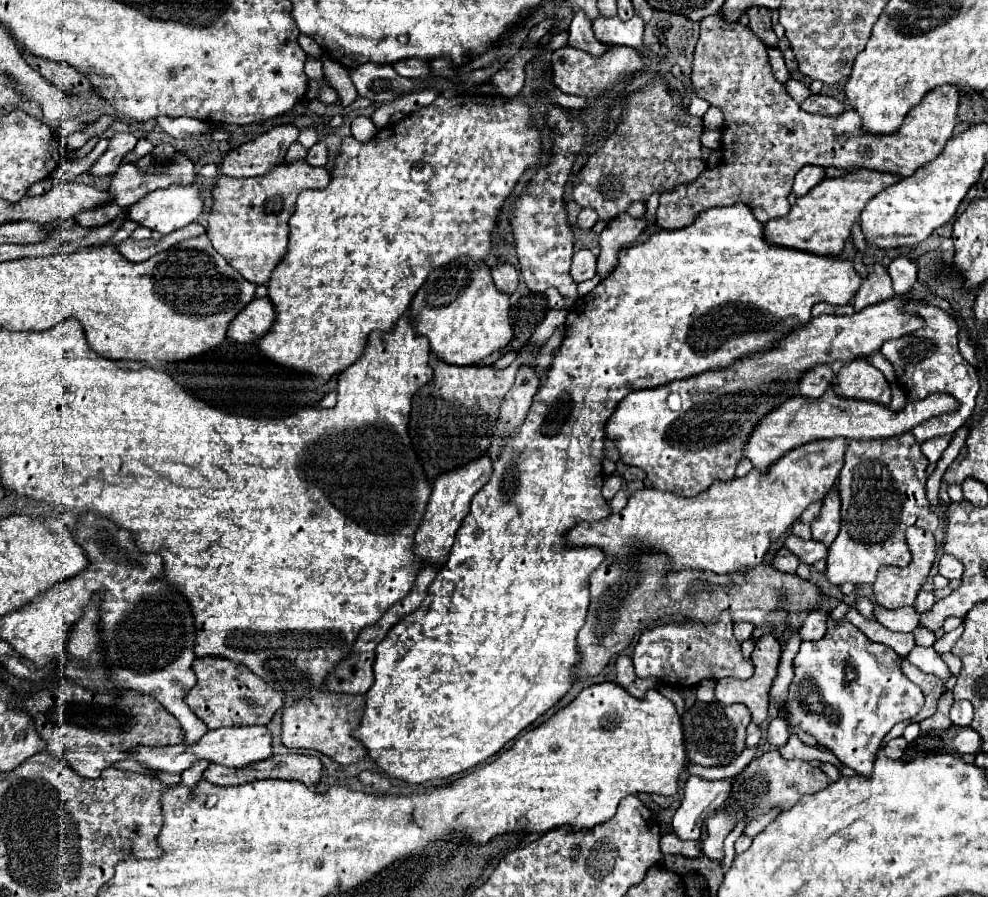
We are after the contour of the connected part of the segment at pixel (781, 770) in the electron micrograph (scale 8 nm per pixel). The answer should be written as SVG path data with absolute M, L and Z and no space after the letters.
M770 750L760 758L752 760L740 774L732 778L732 790L724 808L736 822L744 820L746 824L750 824L752 820L768 814L774 808L778 808L780 812L790 810L804 794L820 792L828 784L830 784L830 778L818 766L786 760L780 756L778 750Z

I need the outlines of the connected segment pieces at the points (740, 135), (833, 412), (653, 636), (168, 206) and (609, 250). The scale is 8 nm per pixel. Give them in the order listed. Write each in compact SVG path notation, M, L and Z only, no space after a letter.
M718 14L700 20L700 38L694 48L694 66L690 76L698 96L706 98L712 106L720 108L724 114L722 126L722 142L720 142L720 162L714 170L704 170L702 178L690 186L678 186L670 194L660 196L660 206L656 214L656 224L664 230L690 226L696 216L714 206L732 206L736 202L748 204L760 222L768 222L770 218L786 216L790 210L788 194L792 192L796 172L806 164L816 164L822 168L840 168L840 170L880 170L894 172L898 176L914 176L916 170L930 160L938 158L944 150L946 142L952 138L956 116L958 116L958 88L956 86L940 86L938 90L926 94L922 104L918 104L910 114L906 114L904 124L894 134L862 134L858 130L858 114L854 110L846 110L840 116L816 116L800 110L800 104L794 102L784 84L778 82L770 70L766 46L764 42L740 22L724 22Z
M834 384L820 398L806 398L806 396L792 396L768 412L752 430L748 442L744 444L744 456L754 464L754 468L766 470L774 460L778 460L784 452L814 440L838 438L844 436L848 440L876 440L876 438L892 438L910 432L914 426L950 410L956 410L960 402L954 400L950 394L934 392L920 400L906 398L906 406L894 412L890 406L882 406L878 402L864 402L854 398L842 398L836 394Z
M722 616L716 624L684 622L664 624L646 630L634 648L634 670L640 678L654 676L674 688L690 688L702 680L720 680L734 676L746 680L752 676L750 660L742 658L740 644L732 634L730 616Z
M198 182L192 184L172 184L164 190L154 190L150 192L146 198L142 198L140 202L130 206L130 220L138 222L140 226L146 226L150 230L158 230L160 234L168 234L174 232L178 228L184 228L192 222L196 222L196 218L202 214L204 210L204 198L202 198L202 188Z
M622 214L622 218L614 218L610 224L606 224L606 228L600 234L600 256L598 256L598 270L596 270L600 280L610 276L610 272L618 264L618 254L622 246L634 244L642 234L644 226L646 226L644 218L634 220L628 214Z

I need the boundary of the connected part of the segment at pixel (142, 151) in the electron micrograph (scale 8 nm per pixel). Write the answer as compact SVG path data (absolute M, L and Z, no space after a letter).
M146 138L138 140L138 146L136 146L128 156L126 156L126 162L128 162L128 164L136 164L142 156L146 156L148 152L152 152L152 148L154 148L154 146L152 146Z

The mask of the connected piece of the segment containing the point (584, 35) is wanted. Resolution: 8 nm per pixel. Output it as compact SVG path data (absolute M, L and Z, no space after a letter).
M578 12L572 22L570 22L570 40L568 40L570 46L576 46L576 48L582 48L590 54L600 54L602 52L602 42L598 42L594 38L594 32L592 32L592 22L588 18L584 18L582 12Z

